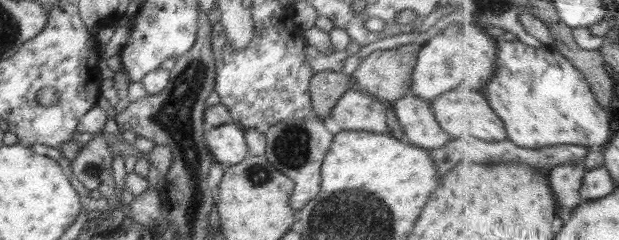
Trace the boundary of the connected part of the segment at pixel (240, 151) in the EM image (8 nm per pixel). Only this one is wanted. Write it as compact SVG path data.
M232 122L213 127L204 134L204 139L219 164L239 164L249 155L244 132Z

